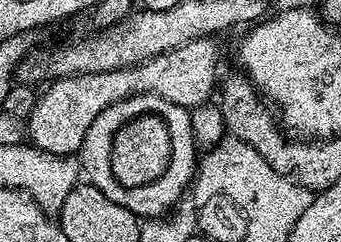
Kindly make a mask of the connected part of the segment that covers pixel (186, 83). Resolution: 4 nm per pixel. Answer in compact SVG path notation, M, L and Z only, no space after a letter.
M213 38L188 41L134 67L104 73L69 75L53 80L45 88L47 91L43 95L41 92L34 100L34 108L28 120L28 135L33 146L53 155L77 156L88 129L92 129L92 121L96 121L104 109L132 95L163 95L168 101L187 109L201 106L211 98L213 91L215 94L219 82L218 47L214 43L217 42Z

